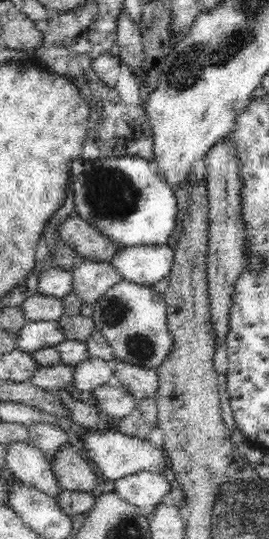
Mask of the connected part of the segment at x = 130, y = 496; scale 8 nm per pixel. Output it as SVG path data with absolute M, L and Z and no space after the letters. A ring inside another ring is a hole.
M147 470L126 475L115 481L114 489L127 503L146 511L162 504L165 495L171 490L170 482L163 473L158 474Z

